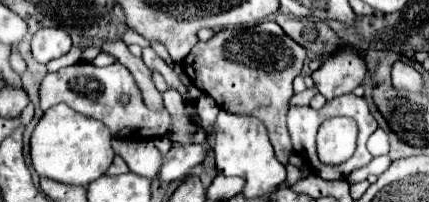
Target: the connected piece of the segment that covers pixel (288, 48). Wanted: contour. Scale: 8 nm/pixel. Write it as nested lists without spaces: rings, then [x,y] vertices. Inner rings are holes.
[[[263,21],[255,27],[221,29],[209,41],[197,43],[183,61],[183,71],[191,83],[203,93],[211,95],[221,109],[241,115],[255,115],[269,131],[275,157],[287,165],[293,153],[285,115],[293,97],[291,81],[301,73],[307,51],[297,45],[285,31],[271,21]]]

